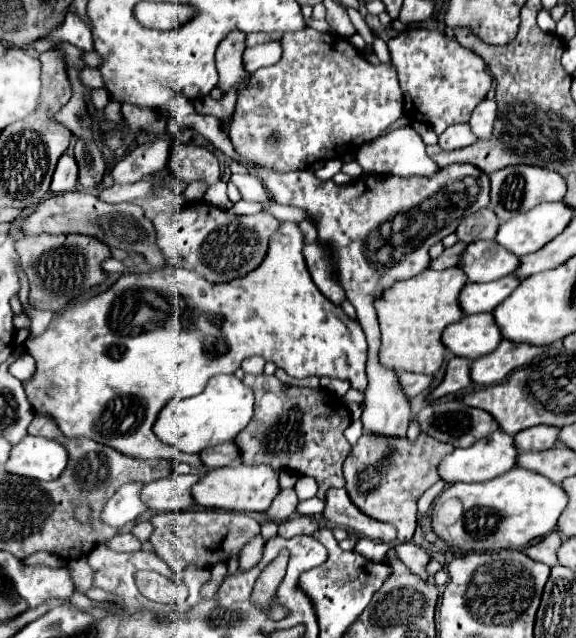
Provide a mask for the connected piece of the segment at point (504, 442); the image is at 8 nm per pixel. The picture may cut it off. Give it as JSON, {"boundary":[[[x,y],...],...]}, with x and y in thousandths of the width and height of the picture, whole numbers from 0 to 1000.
{"boundary":[[[863,672],[856,682],[828,691],[825,697],[811,701],[811,704],[790,704],[783,713],[776,713],[766,726],[762,726],[762,745],[773,757],[835,757],[835,754],[849,754],[866,748],[870,741],[880,741],[884,735],[891,735],[898,729],[898,713],[901,704],[894,701],[894,688],[891,682],[880,682],[877,676]]]}

